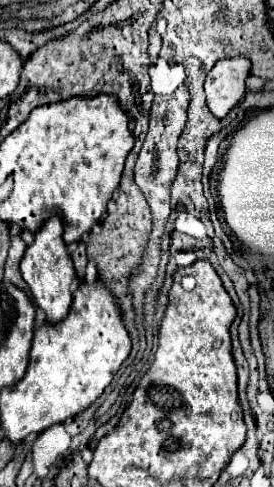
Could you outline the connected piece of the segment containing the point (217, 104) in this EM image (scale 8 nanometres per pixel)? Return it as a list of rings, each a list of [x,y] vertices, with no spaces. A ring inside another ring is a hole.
[[[245,57],[221,59],[207,73],[205,97],[209,111],[223,119],[245,95],[245,79],[249,77],[251,61]]]

